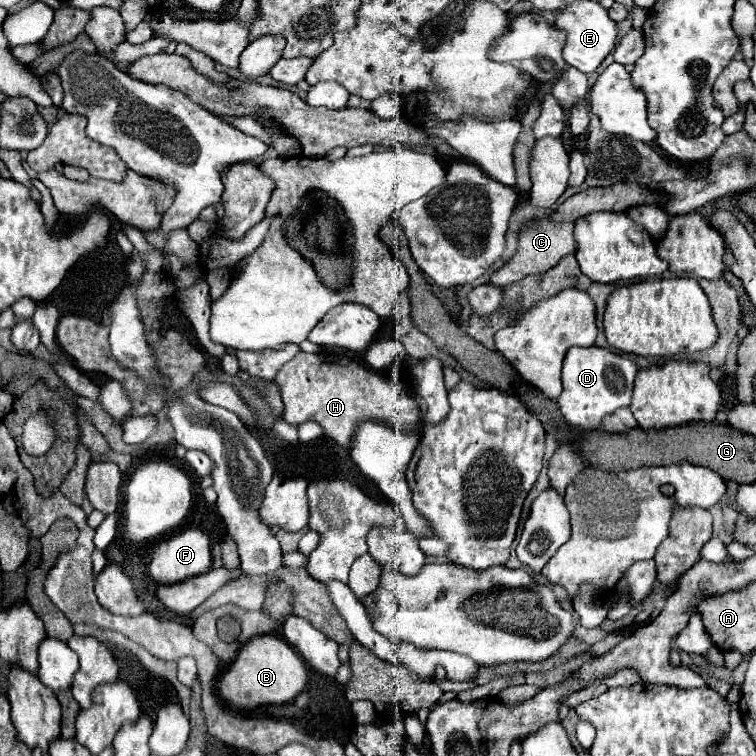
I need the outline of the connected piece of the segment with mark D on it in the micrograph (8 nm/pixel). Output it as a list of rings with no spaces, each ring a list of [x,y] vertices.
[[[573,346],[563,360],[563,392],[557,398],[565,420],[579,430],[597,430],[605,414],[621,406],[629,406],[633,394],[633,380],[637,374],[635,362],[599,346]]]

